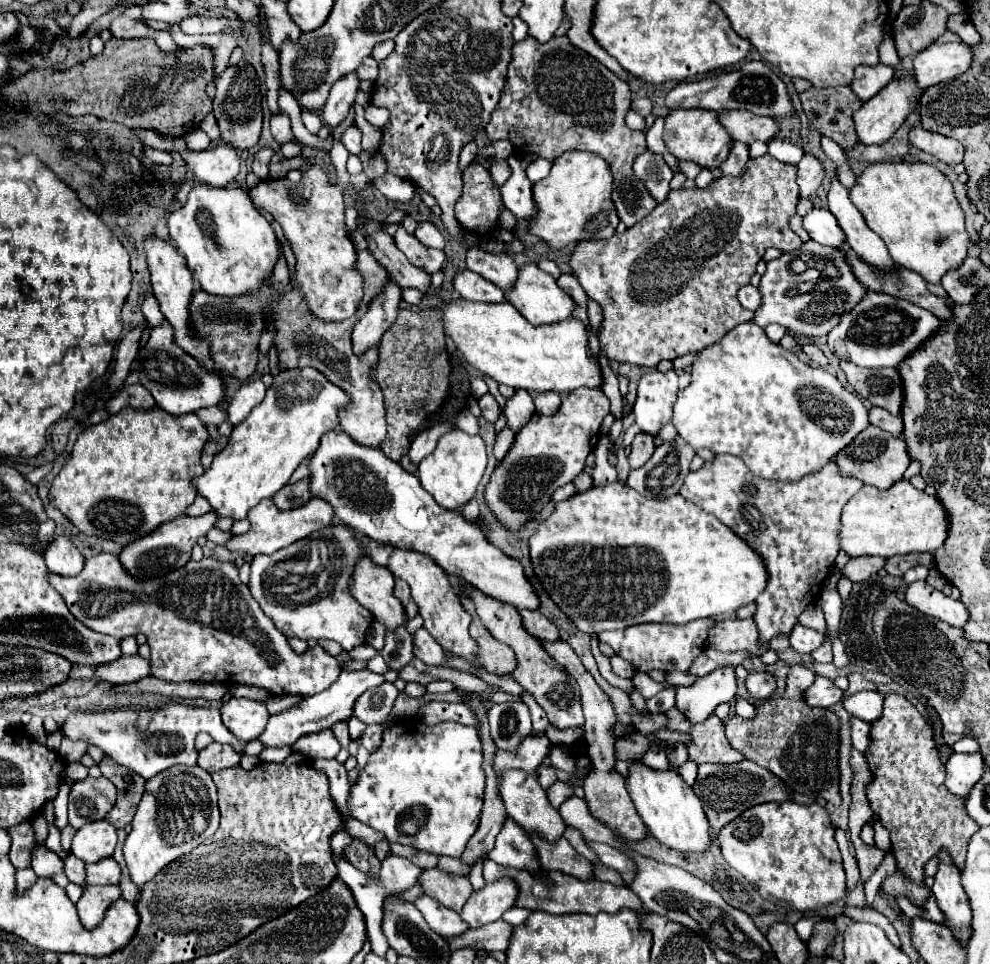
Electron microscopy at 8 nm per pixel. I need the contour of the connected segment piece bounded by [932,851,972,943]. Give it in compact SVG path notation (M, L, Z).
M940 851L936 857L940 865L938 865L938 873L934 875L932 893L936 895L938 905L946 915L946 925L950 927L950 931L956 935L956 939L968 943L972 913L970 913L968 897L960 883L960 871L946 851Z

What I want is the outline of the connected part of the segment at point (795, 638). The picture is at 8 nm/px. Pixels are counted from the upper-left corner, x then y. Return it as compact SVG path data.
M796 625L790 633L790 645L798 651L798 653L812 653L814 649L818 649L824 641L824 633L818 633L814 629Z

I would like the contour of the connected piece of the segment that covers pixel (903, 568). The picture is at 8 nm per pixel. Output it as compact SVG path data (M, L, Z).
M922 553L922 555L896 555L892 559L886 561L884 569L888 571L888 575L904 575L910 567L916 565L924 565L924 567L934 567L934 557L930 553Z

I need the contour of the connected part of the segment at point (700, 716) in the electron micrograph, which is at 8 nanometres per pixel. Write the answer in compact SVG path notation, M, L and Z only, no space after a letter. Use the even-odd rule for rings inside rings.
M734 669L712 671L704 679L694 681L690 687L676 687L676 709L692 723L702 723L714 715L720 703L728 703L736 695Z

